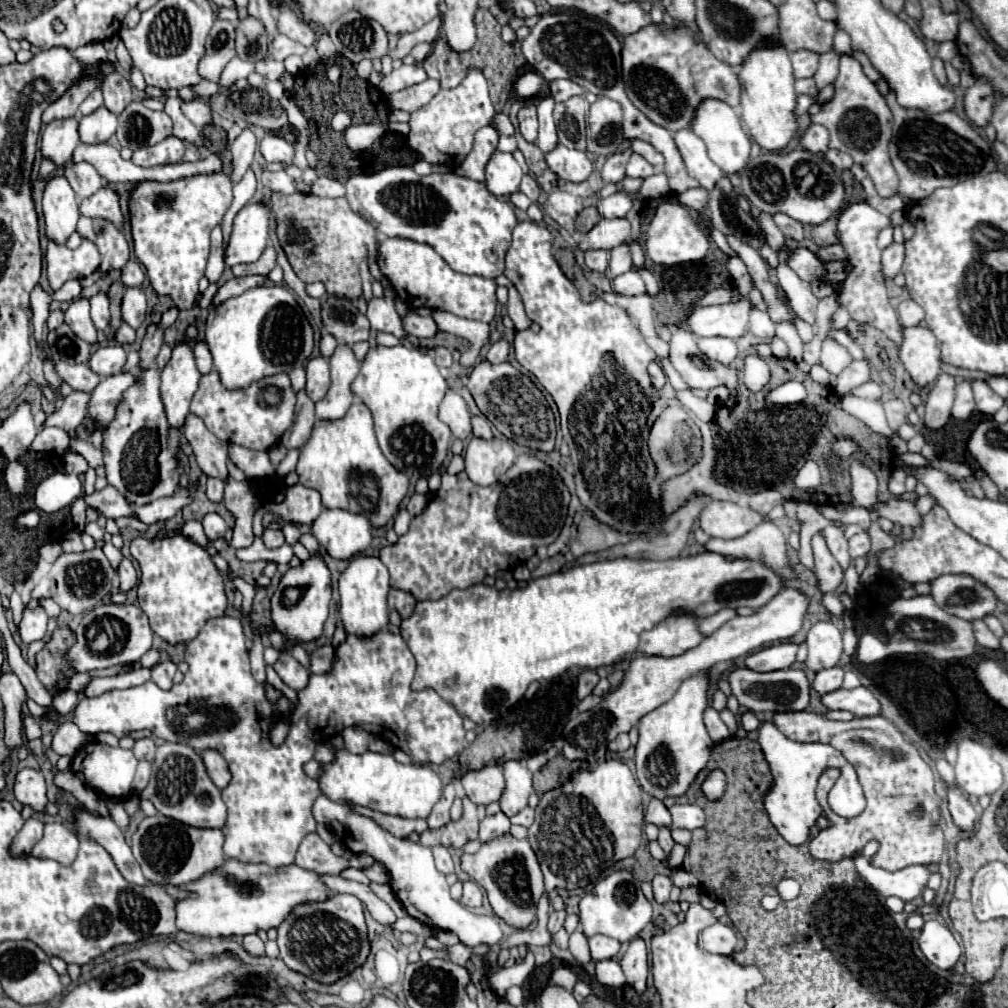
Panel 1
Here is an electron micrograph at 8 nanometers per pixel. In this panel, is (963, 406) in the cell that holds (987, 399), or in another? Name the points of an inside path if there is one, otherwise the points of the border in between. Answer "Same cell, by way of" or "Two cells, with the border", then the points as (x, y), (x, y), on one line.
Two cells, with the border (971, 379), (971, 386), (974, 394), (974, 401), (976, 404), (977, 412)

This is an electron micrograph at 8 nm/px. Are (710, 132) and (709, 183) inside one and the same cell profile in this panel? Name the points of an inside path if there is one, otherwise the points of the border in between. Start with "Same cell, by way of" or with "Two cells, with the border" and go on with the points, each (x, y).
Two cells, with the border (690, 128), (699, 138), (703, 139), (703, 142), (707, 145), (709, 158), (727, 176)

